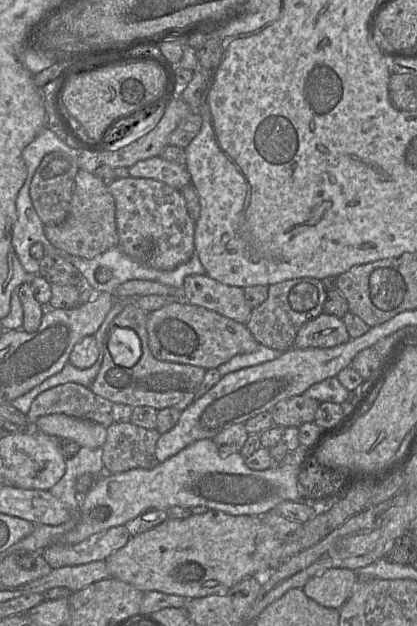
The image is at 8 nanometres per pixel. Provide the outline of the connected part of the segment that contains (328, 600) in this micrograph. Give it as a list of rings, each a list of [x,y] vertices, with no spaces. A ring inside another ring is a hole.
[[[331,568],[310,578],[302,590],[319,605],[340,609],[350,597],[357,581],[358,575],[355,571]]]

